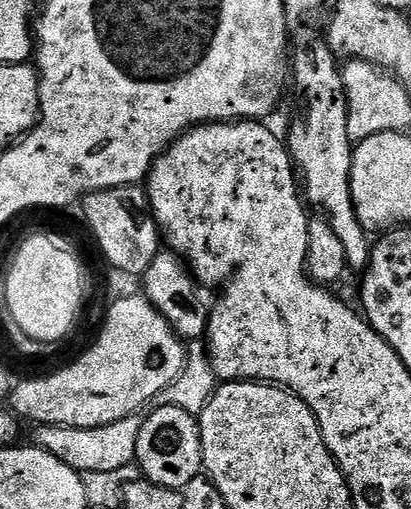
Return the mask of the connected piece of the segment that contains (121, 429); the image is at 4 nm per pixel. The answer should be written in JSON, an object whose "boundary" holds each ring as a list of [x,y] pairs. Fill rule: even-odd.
{"boundary":[[[140,411],[127,414],[127,418],[119,422],[111,422],[111,426],[98,428],[37,426],[32,429],[34,431],[32,443],[36,447],[44,448],[52,456],[59,458],[59,462],[71,466],[71,470],[76,472],[118,470],[136,461],[137,439],[139,430],[143,430],[145,418],[146,413]]]}

